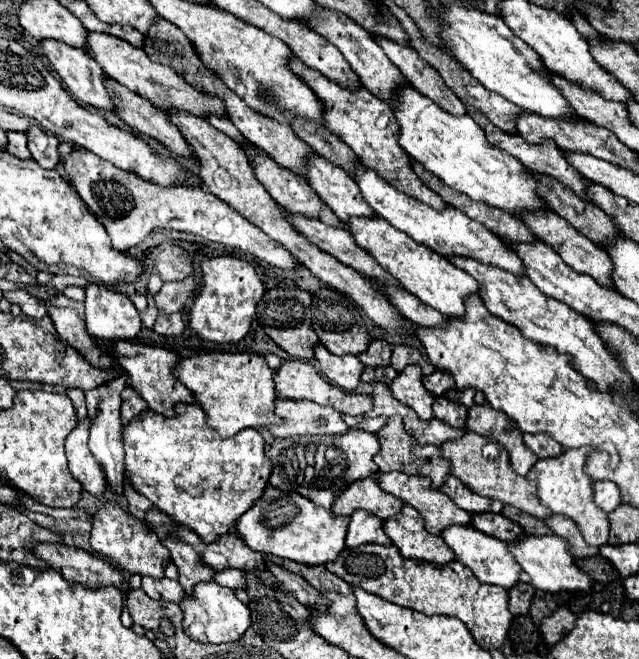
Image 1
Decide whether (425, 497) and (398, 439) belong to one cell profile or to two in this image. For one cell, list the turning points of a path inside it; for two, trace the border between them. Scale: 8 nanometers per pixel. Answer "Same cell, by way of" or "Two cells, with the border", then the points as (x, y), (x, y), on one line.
Two cells, with the border (379, 473), (389, 473), (397, 471), (402, 472), (403, 474), (408, 474), (409, 476), (424, 476), (432, 480), (433, 488), (441, 489)

